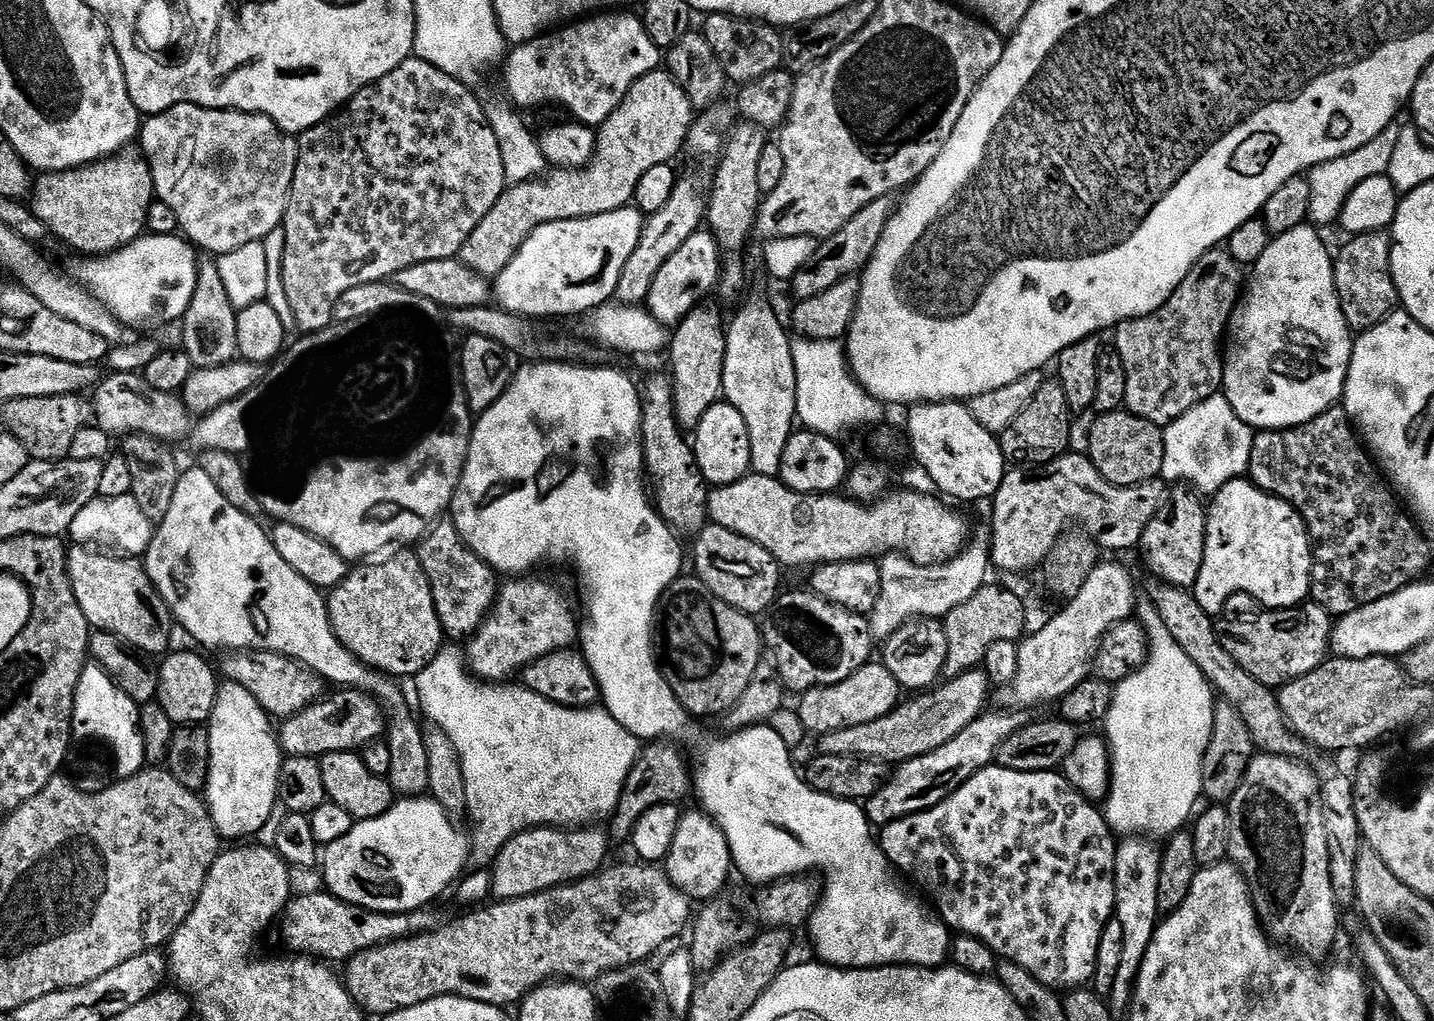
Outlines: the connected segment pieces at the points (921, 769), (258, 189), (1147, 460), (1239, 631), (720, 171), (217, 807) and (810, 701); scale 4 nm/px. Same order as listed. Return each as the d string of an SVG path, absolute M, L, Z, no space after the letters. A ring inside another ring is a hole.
M985 711L966 730L962 730L953 740L946 742L932 756L919 756L913 760L905 760L891 773L883 787L866 802L868 823L873 826L883 826L902 819L903 816L913 816L916 812L925 812L948 799L953 792L965 784L970 777L989 767L997 759L1000 747L1008 741L1015 732L1025 728L1030 722L1027 711L991 712Z
M179 104L143 121L139 147L152 171L156 196L176 215L179 231L197 249L224 256L255 240L263 241L284 222L288 196L296 169L298 144L268 116L256 112L234 112L226 108L203 108L197 104Z
M1127 410L1105 412L1095 418L1088 432L1086 455L1106 482L1129 488L1160 476L1164 457L1164 428L1161 425L1146 422Z
M1305 602L1295 608L1277 608L1275 610L1261 611L1261 616L1253 620L1224 620L1215 621L1216 637L1222 642L1226 654L1246 670L1258 682L1268 685L1276 690L1285 684L1310 674L1318 665L1323 664L1330 652L1330 624L1326 619L1326 613L1319 604Z
M740 122L732 133L727 133L726 143L719 153L720 165L714 171L706 224L725 253L738 251L747 242L748 235L753 235L762 203L762 194L758 190L758 161L769 142L770 136L765 129L757 124Z
M231 682L219 685L216 694L216 705L212 716L206 721L210 738L210 770L208 771L208 787L206 803L208 813L217 832L228 842L244 842L247 836L260 832L268 824L272 811L277 811L278 778L282 763L282 749L279 739L274 735L274 720L269 716L255 698L242 686Z
M883 662L863 664L850 678L837 684L823 684L820 688L811 688L799 697L798 711L804 723L805 733L816 732L817 737L825 736L836 730L846 730L850 726L862 726L890 714L901 703L900 683L890 674Z

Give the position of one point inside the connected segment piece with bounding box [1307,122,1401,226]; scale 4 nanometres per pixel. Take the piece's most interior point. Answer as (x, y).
(1332, 182)

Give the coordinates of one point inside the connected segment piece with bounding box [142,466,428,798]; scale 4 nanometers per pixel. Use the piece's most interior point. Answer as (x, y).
(216, 568)

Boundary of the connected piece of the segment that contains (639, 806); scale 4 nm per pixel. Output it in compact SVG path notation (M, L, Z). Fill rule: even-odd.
M652 742L641 751L640 757L636 759L636 765L630 770L626 778L626 786L622 790L622 798L618 802L616 811L610 817L610 832L613 837L627 841L636 828L638 818L646 814L659 804L680 804L683 796L690 792L694 780L688 776L688 764L684 756L675 748L672 742Z

